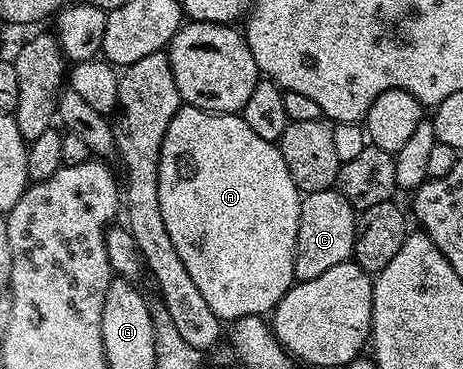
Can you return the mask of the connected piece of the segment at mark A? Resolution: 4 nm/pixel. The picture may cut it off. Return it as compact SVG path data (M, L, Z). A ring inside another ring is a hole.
M183 104L178 107L176 116L172 116L172 120L168 124L168 130L164 132L164 142L160 148L160 164L158 165L158 187L160 188L160 212L164 216L164 224L168 228L168 236L172 240L172 244L176 244L176 252L180 256L180 260L184 260L184 268L188 268L188 276L192 276L192 280L196 283L196 288L200 288L200 296L204 296L204 300L208 300L208 308L212 308L212 312L216 312L216 316L223 320L233 320L243 318L244 316L252 316L253 314L259 316L269 315L274 307L278 305L278 301L288 293L290 287L296 281L294 277L294 249L298 243L298 217L302 211L300 191L296 188L296 184L284 164L284 156L278 151L277 145L268 140L260 140L260 136L256 136L256 132L252 132L252 128L248 128L248 124L244 124L244 120L237 113L213 114L211 110L201 110L195 106Z

